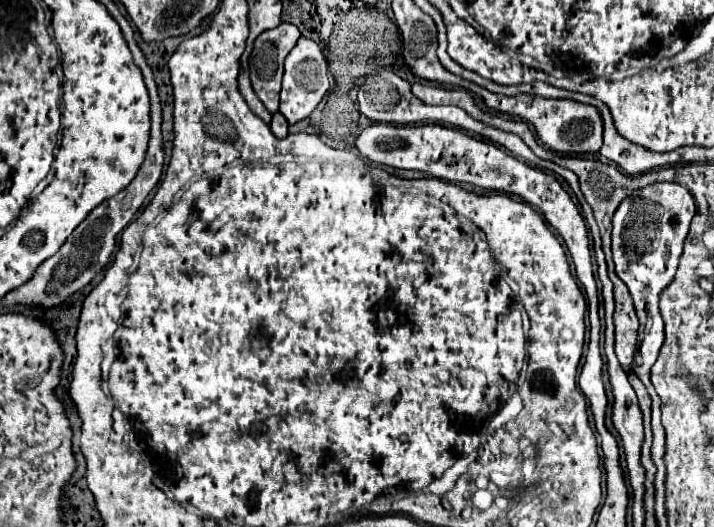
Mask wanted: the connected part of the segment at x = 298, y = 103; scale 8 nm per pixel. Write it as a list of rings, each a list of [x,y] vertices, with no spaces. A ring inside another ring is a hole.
[[[300,38],[298,44],[292,48],[292,52],[286,56],[284,62],[284,80],[282,80],[282,90],[280,90],[280,112],[286,116],[290,124],[310,116],[310,112],[318,106],[322,96],[330,90],[328,82],[328,64],[326,58],[320,50],[320,46],[310,40],[310,38]]]

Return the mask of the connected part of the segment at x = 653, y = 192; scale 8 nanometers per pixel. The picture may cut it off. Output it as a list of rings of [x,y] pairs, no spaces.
[[[656,182],[632,192],[622,200],[612,218],[612,254],[618,278],[628,286],[640,318],[638,342],[664,342],[664,322],[658,310],[658,296],[670,284],[690,220],[696,214],[694,196],[686,186]]]

